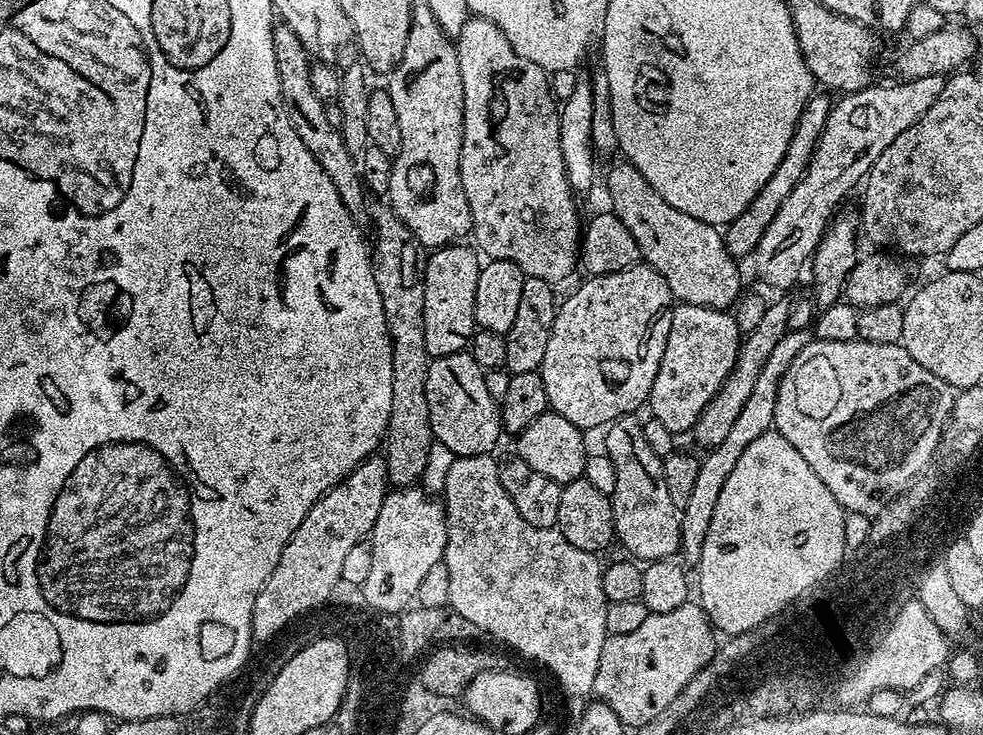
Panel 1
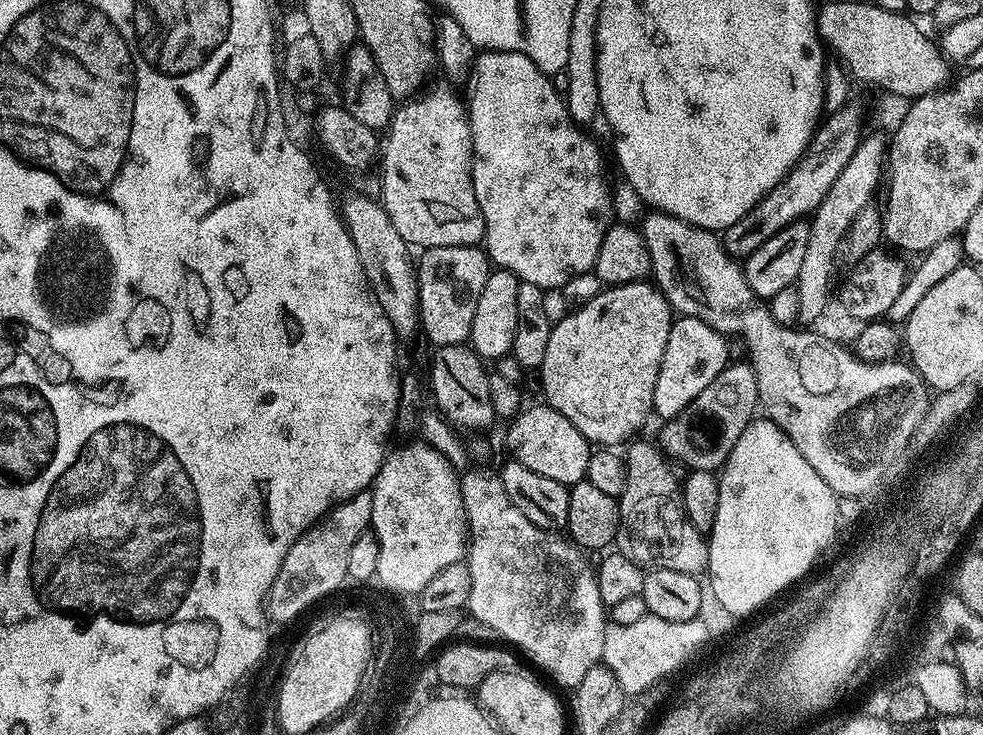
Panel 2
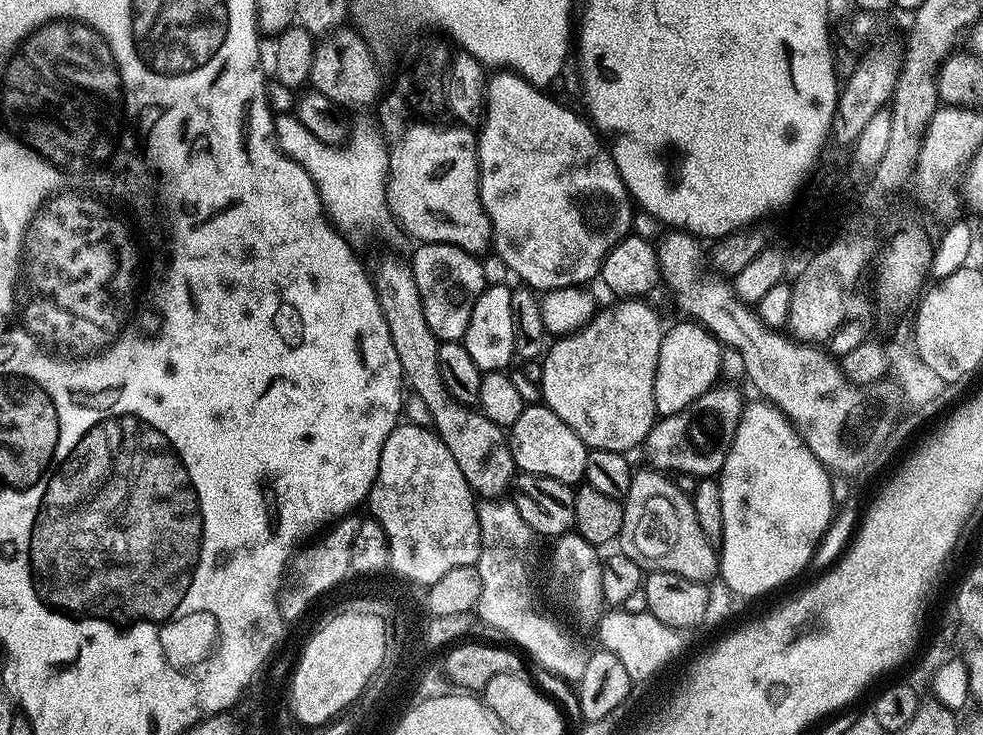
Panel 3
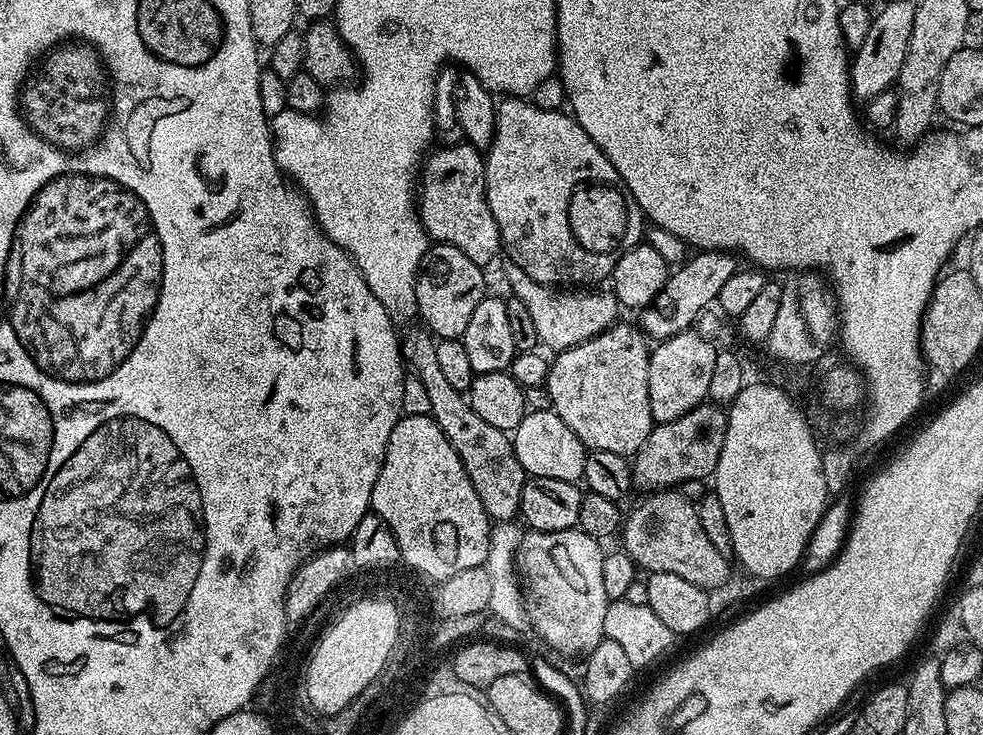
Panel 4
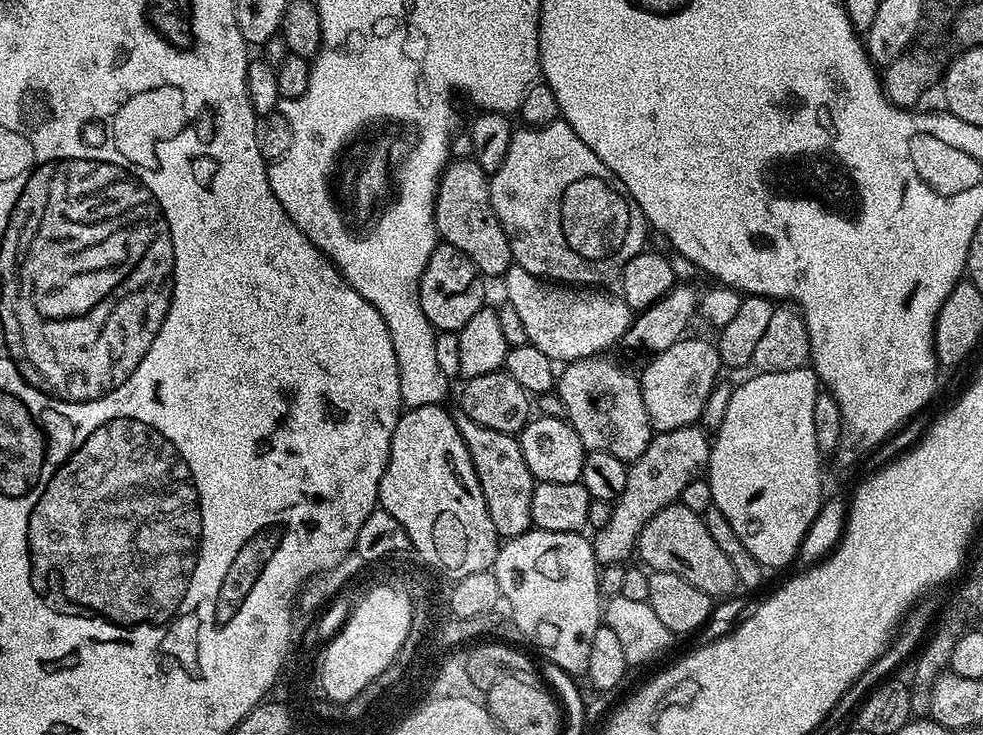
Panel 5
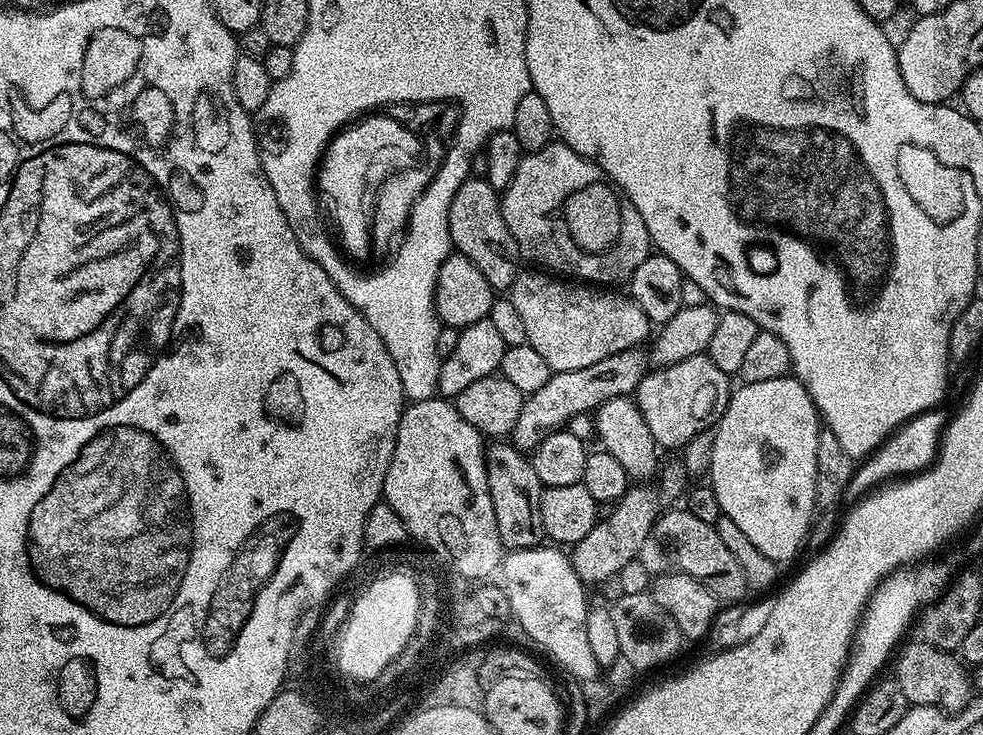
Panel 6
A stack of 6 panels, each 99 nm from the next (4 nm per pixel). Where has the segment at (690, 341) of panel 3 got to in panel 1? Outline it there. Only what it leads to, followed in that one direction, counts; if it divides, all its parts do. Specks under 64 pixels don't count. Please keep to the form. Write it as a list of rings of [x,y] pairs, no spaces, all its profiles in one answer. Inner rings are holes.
[[[677,303],[673,307],[670,334],[666,338],[666,350],[662,354],[662,362],[658,366],[658,374],[654,378],[654,386],[648,395],[651,415],[656,416],[658,422],[663,422],[666,430],[670,430],[673,434],[691,433],[702,410],[706,410],[708,403],[718,394],[722,382],[726,382],[726,378],[731,374],[740,349],[741,339],[739,326],[735,324],[731,311],[681,303]]]

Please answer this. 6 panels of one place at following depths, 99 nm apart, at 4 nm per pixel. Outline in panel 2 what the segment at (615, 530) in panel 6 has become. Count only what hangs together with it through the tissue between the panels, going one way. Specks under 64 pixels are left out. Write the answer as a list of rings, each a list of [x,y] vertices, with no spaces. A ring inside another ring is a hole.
[[[729,363],[728,367],[723,368],[718,374],[718,378],[714,378],[714,382],[710,382],[710,386],[706,386],[706,390],[702,390],[702,394],[698,394],[694,402],[690,402],[690,406],[681,410],[673,420],[663,421],[664,429],[660,432],[660,440],[658,439],[659,447],[665,457],[671,458],[677,465],[678,463],[685,464],[685,469],[706,470],[707,472],[719,470],[724,467],[730,450],[734,450],[734,442],[742,438],[742,430],[746,430],[746,426],[751,424],[757,415],[759,402],[756,372],[751,363]]]

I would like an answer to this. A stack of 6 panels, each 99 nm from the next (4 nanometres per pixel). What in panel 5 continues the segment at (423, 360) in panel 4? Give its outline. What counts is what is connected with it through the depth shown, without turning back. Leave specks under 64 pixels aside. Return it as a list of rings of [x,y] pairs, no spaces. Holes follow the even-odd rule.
[[[463,414],[457,415],[455,422],[466,442],[474,474],[478,474],[478,486],[482,486],[482,498],[486,498],[486,510],[497,537],[511,538],[529,531],[533,527],[530,502],[537,481],[532,479],[526,458],[522,458],[519,439],[498,430],[486,430],[486,426],[478,426],[478,422]]]

